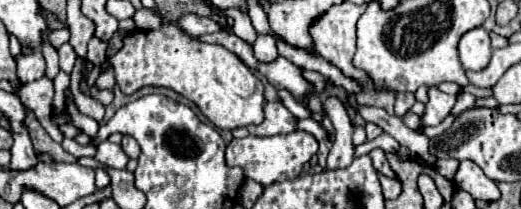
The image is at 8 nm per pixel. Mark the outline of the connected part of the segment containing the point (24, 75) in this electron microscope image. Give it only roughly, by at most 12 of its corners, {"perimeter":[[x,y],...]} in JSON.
{"perimeter":[[43,52],[17,58],[19,80],[33,82],[45,76]]}

